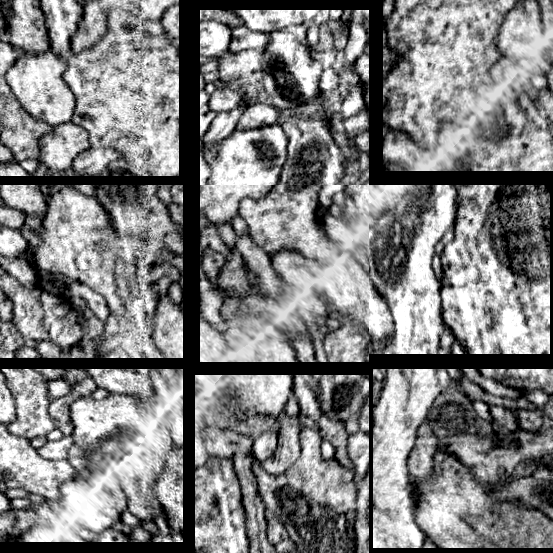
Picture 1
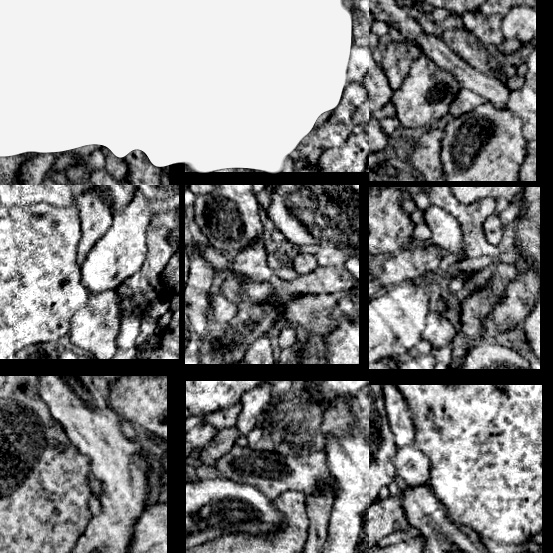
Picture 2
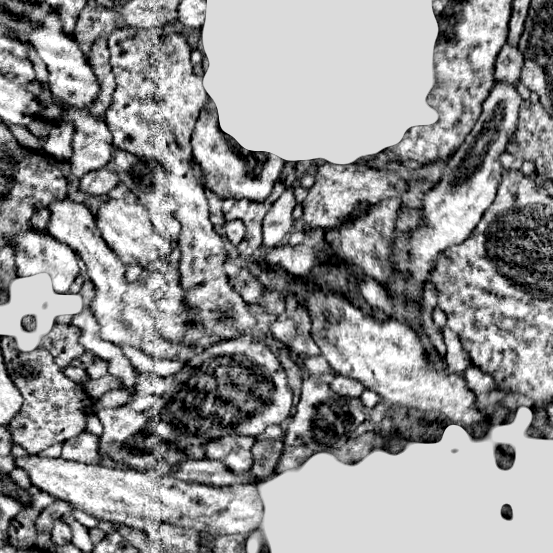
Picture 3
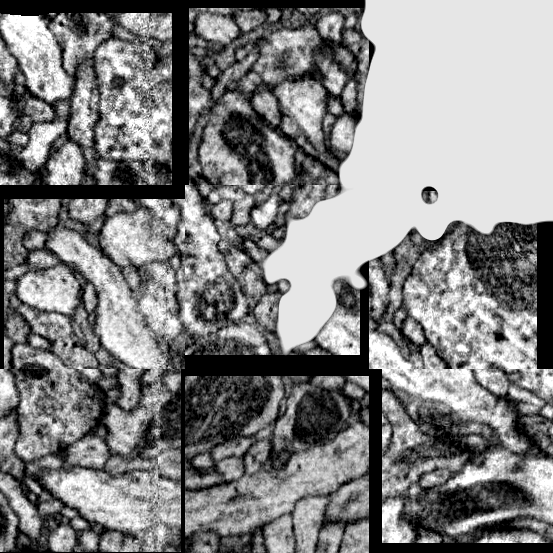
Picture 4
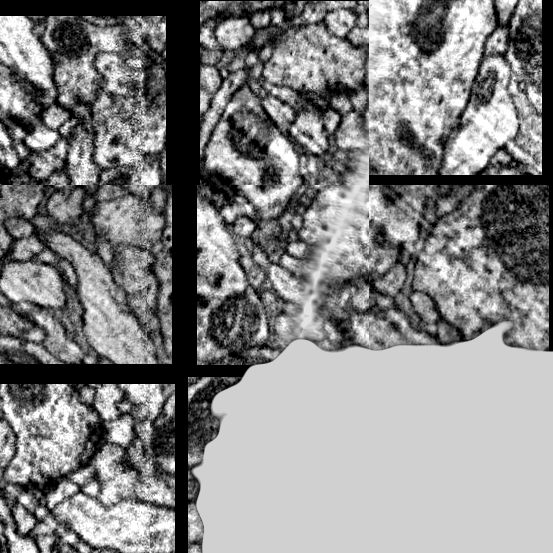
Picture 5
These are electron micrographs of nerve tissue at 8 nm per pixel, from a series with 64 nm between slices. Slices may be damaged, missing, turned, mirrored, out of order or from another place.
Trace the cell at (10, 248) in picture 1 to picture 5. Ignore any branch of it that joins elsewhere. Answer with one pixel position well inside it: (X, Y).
(43, 284)

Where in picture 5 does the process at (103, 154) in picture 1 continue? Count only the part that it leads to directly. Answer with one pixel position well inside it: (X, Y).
(64, 205)

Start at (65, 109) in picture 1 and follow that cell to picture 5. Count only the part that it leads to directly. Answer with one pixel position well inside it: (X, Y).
(16, 46)

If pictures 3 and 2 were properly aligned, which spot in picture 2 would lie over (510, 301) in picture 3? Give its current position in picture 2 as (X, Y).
(23, 503)

